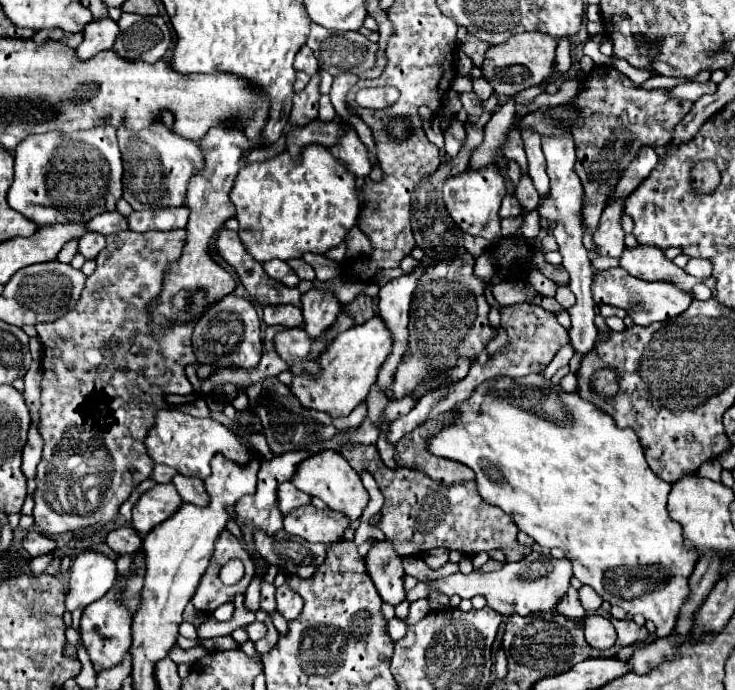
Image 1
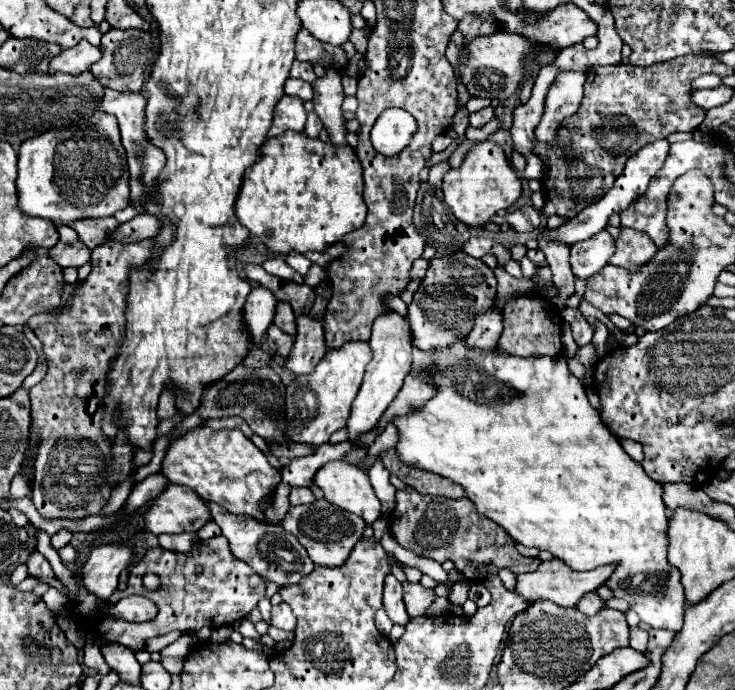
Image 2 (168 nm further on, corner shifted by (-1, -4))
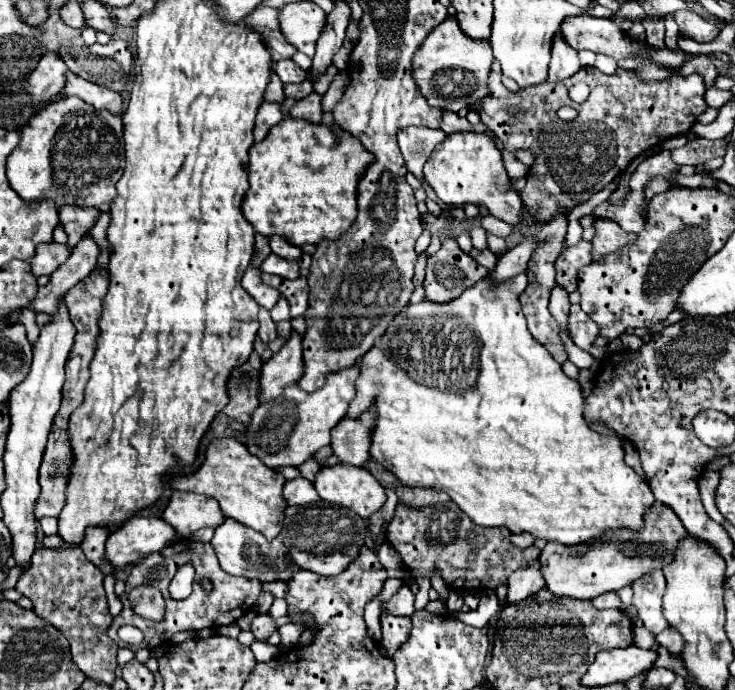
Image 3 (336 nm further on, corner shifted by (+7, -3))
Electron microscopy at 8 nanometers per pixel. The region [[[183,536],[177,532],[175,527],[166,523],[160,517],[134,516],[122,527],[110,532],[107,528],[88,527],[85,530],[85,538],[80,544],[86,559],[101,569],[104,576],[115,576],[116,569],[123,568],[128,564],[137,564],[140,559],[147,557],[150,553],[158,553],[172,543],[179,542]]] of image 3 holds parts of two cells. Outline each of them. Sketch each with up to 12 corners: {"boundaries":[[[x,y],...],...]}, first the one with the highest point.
{"boundaries":[[[134,516],[110,532],[119,570],[182,538],[161,516]],[[88,527],[80,544],[86,559],[104,576],[116,568],[106,560],[110,530]]]}

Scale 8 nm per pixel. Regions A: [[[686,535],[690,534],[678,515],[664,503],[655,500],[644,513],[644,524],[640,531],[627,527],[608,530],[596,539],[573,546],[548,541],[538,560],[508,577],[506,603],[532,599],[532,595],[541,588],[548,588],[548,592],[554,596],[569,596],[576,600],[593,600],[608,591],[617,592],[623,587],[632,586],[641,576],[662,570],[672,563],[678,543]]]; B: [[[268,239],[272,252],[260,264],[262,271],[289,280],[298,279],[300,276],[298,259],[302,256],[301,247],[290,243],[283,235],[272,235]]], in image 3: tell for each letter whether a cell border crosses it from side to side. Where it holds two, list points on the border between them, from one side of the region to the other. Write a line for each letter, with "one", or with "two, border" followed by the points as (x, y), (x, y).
A: two, border (539, 559), (539, 568), (546, 587)
B: two, border (271, 252), (285, 259), (297, 260)

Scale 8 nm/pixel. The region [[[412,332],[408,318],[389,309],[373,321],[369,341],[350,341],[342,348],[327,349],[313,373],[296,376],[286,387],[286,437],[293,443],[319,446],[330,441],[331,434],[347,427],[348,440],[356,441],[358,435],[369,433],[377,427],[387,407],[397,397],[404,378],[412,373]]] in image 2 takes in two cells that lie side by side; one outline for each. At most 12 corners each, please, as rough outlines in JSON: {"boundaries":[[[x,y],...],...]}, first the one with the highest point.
{"boundaries":[[[408,318],[373,321],[373,351],[346,425],[369,433],[412,373]],[[327,349],[286,387],[286,437],[319,446],[344,428],[373,351]]]}

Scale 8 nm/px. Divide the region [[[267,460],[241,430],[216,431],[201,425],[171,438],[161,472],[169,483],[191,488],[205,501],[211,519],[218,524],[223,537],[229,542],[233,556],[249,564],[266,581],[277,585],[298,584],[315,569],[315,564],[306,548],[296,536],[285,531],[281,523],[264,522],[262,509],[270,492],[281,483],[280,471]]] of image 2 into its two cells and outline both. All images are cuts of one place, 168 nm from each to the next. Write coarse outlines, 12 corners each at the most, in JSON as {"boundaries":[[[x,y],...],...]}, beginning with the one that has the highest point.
{"boundaries":[[[238,429],[171,438],[161,472],[264,522],[281,473]],[[233,514],[211,519],[233,556],[266,581],[298,584],[315,569],[281,523]]]}

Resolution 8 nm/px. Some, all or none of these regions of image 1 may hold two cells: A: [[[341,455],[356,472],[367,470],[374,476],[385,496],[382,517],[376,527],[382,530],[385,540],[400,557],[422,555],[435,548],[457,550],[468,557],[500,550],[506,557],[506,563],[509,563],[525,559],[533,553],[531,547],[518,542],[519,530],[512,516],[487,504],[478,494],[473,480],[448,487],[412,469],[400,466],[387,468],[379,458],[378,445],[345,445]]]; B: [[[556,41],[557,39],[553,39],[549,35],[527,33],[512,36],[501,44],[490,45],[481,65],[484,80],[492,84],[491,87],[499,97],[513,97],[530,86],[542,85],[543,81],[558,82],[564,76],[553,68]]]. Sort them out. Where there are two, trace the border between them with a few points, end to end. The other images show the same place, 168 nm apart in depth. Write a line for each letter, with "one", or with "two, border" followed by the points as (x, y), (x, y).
A: one
B: one

